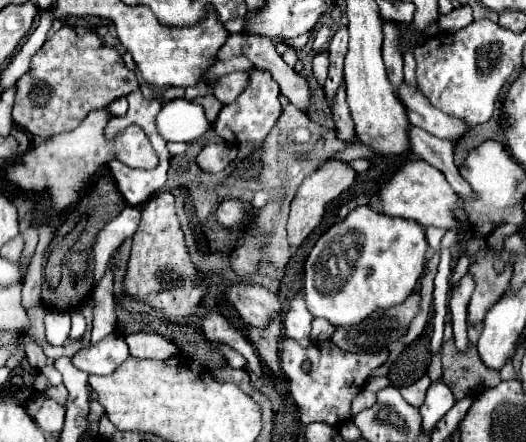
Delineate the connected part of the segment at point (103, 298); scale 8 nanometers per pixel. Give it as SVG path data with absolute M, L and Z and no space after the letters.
M107 266L103 280L93 290L95 298L95 316L91 330L91 344L97 344L107 334L115 330L115 298L113 298L113 272Z

